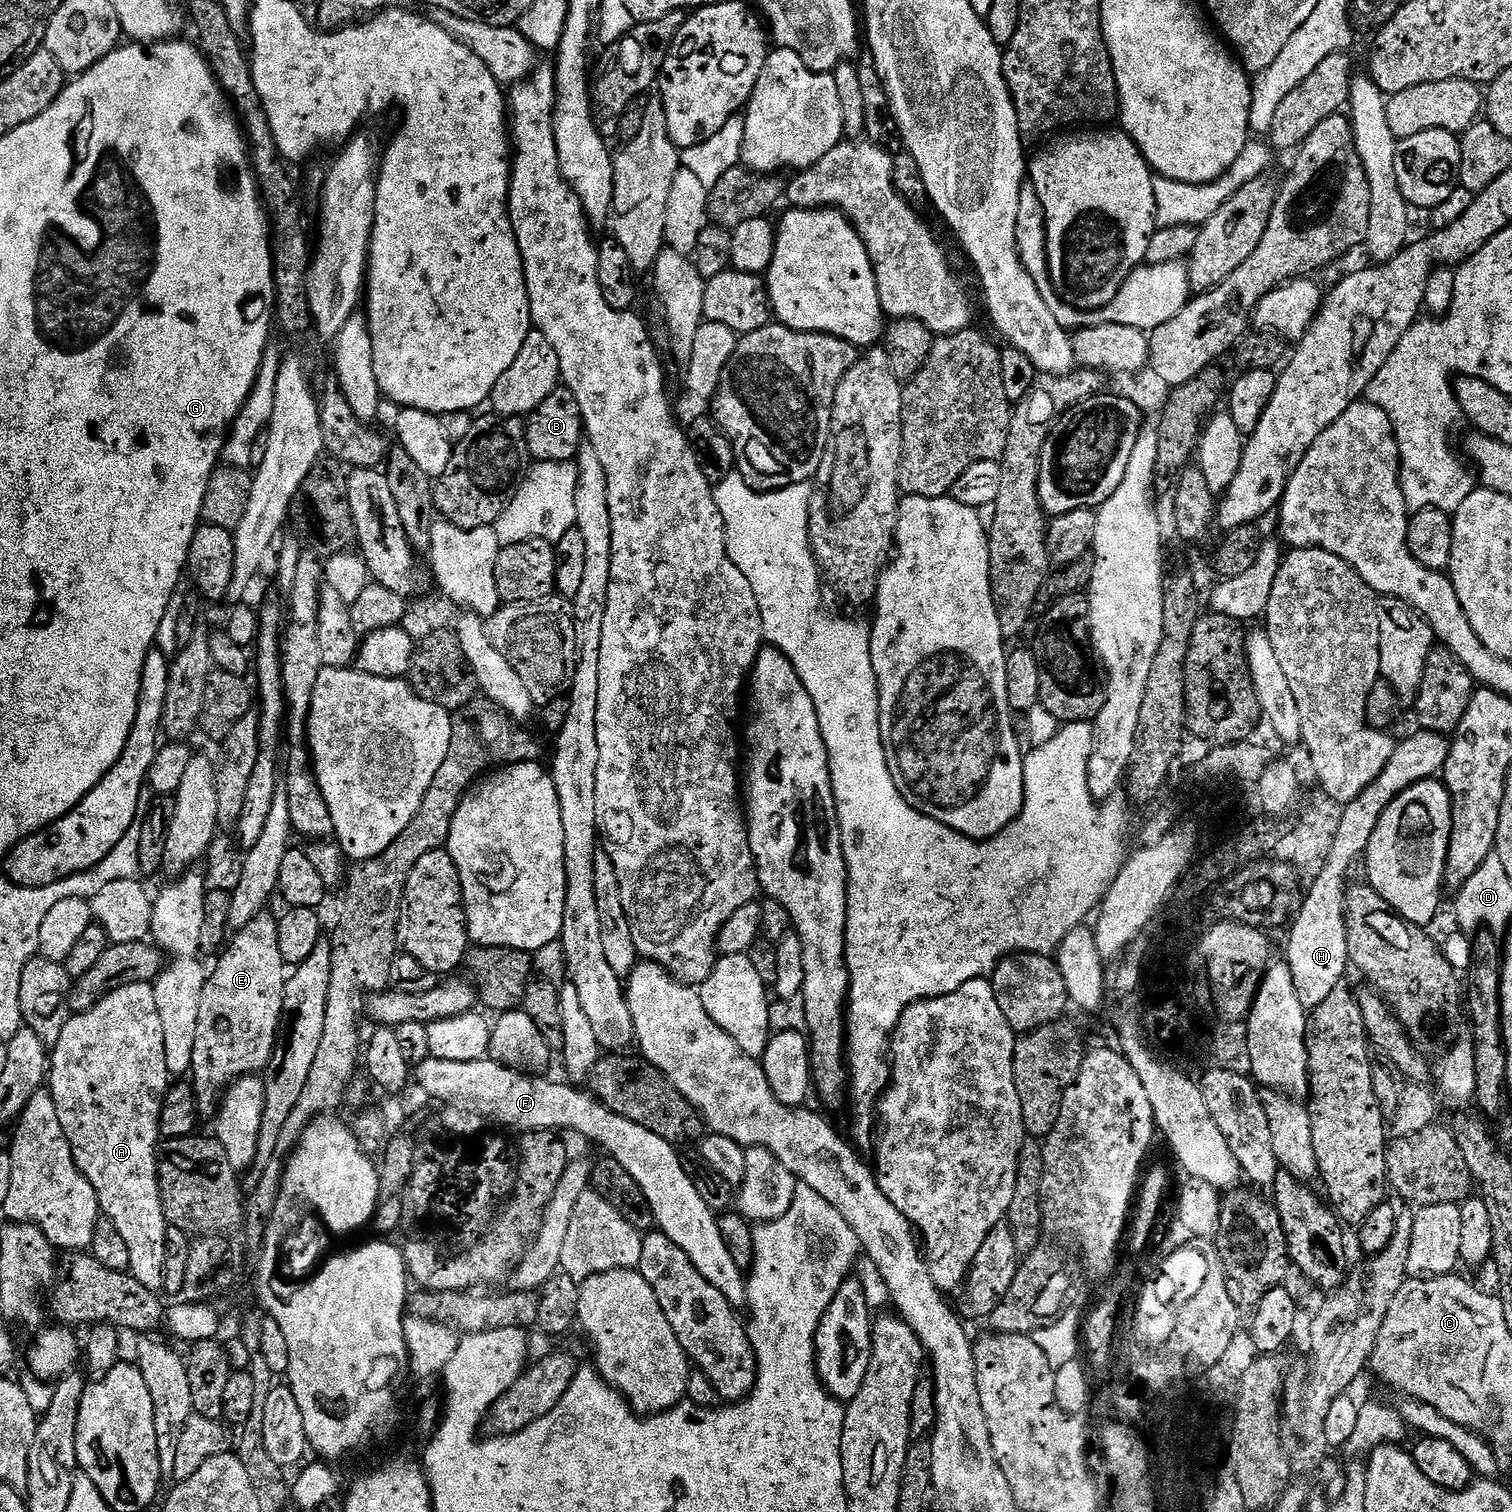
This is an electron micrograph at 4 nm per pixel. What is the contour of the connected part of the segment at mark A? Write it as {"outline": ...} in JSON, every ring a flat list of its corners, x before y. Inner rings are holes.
{"outline":[[152,984,122,986,118,990,106,994,106,998,102,998,102,1002,98,1002,90,1010,69,1015,66,1026,62,1030,62,1038,58,1038,58,1042,50,1052,50,1071,46,1084,54,1098,54,1106,58,1106,58,1118,62,1122,62,1130,70,1142,70,1150,74,1154,74,1162,78,1166,78,1170,88,1179,90,1186,94,1186,101,1213,107,1220,114,1222,114,1226,118,1226,118,1234,122,1234,126,1246,130,1249,132,1276,138,1278,138,1282,142,1282,142,1286,146,1286,151,1292,159,1293,164,1280,169,1279,166,1270,166,1250,168,1249,170,1225,164,1213,164,1200,160,1197,160,1158,158,1153,162,1148,160,1115,164,1105,164,1096,170,1087,170,1077,166,1070,166,1046,162,1042,162,1014,158,1010,158,1002,154,1002]]}

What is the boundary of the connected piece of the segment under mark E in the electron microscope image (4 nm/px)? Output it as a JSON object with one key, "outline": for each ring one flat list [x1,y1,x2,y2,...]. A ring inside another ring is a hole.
{"outline":[[268,910,262,911,253,920,246,922,244,928,235,929,234,935,227,941,226,947,219,953,218,959,220,961,217,962,216,969,213,972,211,969,207,973,204,985,202,986,202,998,198,1002,198,1034,194,1038,194,1058,192,1059,190,1083,192,1089,196,1092,196,1101,198,1102,200,1115,204,1118,215,1117,218,1105,222,1099,222,1093,227,1089,228,1085,233,1084,233,1082,242,1076,263,1073,272,1057,272,1051,276,1045,276,1037,280,1035,280,1019,284,1013,284,987,288,981,288,976,286,975,286,965,282,958,282,950,278,946,278,926,280,922,275,915,272,917,270,913,271,911]]}

